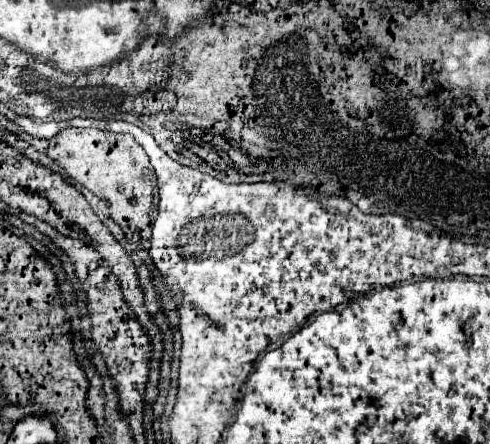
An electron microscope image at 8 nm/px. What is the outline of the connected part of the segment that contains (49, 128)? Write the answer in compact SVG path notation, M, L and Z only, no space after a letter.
M5 110L5 114L13 122L17 122L23 128L23 132L27 132L31 136L39 136L39 138L53 138L59 130L69 126L69 120L63 120L63 122L35 122L29 116L19 116L11 110Z

